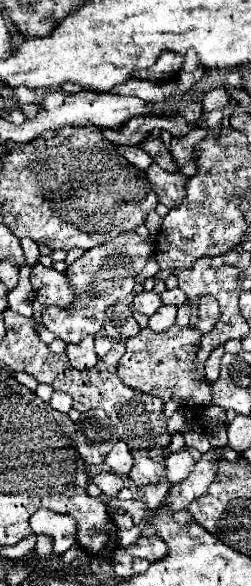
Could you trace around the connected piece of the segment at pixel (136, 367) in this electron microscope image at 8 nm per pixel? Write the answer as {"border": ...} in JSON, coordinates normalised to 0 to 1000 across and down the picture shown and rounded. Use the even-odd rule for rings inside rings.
{"border":[[[829,503],[797,510],[797,538],[773,558],[685,555],[669,563],[633,568],[590,558],[566,561],[558,572],[502,582],[502,602],[486,606],[470,619],[478,650],[606,677],[637,677],[653,688],[677,681],[749,684],[765,695],[789,695],[789,701],[765,705],[773,712],[789,712],[797,698],[845,691],[845,657],[829,657],[821,647],[781,643],[781,602],[797,596],[805,572],[821,572],[869,551],[869,544],[876,544],[869,514]],[[829,551],[837,551],[837,561],[829,561]],[[606,585],[629,585],[629,589],[598,592]],[[582,589],[590,589],[590,599],[582,599]]]}

